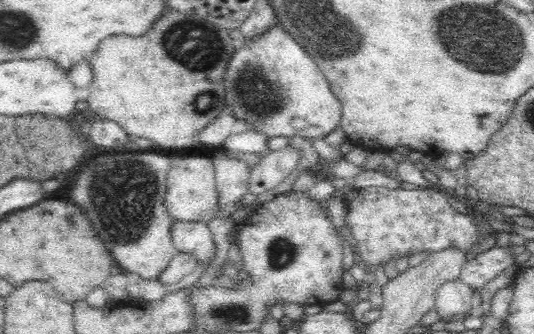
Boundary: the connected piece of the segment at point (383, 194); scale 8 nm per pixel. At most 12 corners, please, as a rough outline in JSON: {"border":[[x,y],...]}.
{"border":[[420,187],[344,197],[366,266],[406,254],[466,253],[477,219]]}

